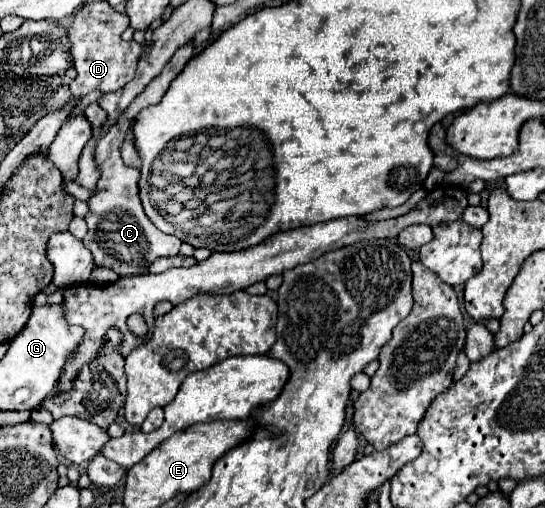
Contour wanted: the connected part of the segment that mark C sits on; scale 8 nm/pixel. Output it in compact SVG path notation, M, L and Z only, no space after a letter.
M189 44L179 48L179 52L175 52L175 56L169 60L169 64L163 68L163 72L159 76L155 76L155 80L151 80L151 84L147 84L143 94L139 94L131 102L131 108L127 108L127 112L123 112L123 116L117 118L117 122L109 128L109 132L97 144L97 160L99 160L99 168L101 168L101 178L97 182L95 196L91 196L91 200L89 200L89 214L85 216L89 232L83 238L83 244L91 250L97 266L111 268L119 276L143 274L143 272L147 272L149 264L155 258L179 254L181 240L175 238L173 234L163 234L147 218L143 204L141 204L141 198L139 198L141 172L123 162L121 144L125 142L125 136L129 134L135 116L143 108L161 102L161 98L169 90L169 84L181 74L183 66L191 60L191 56L193 56L193 48Z

